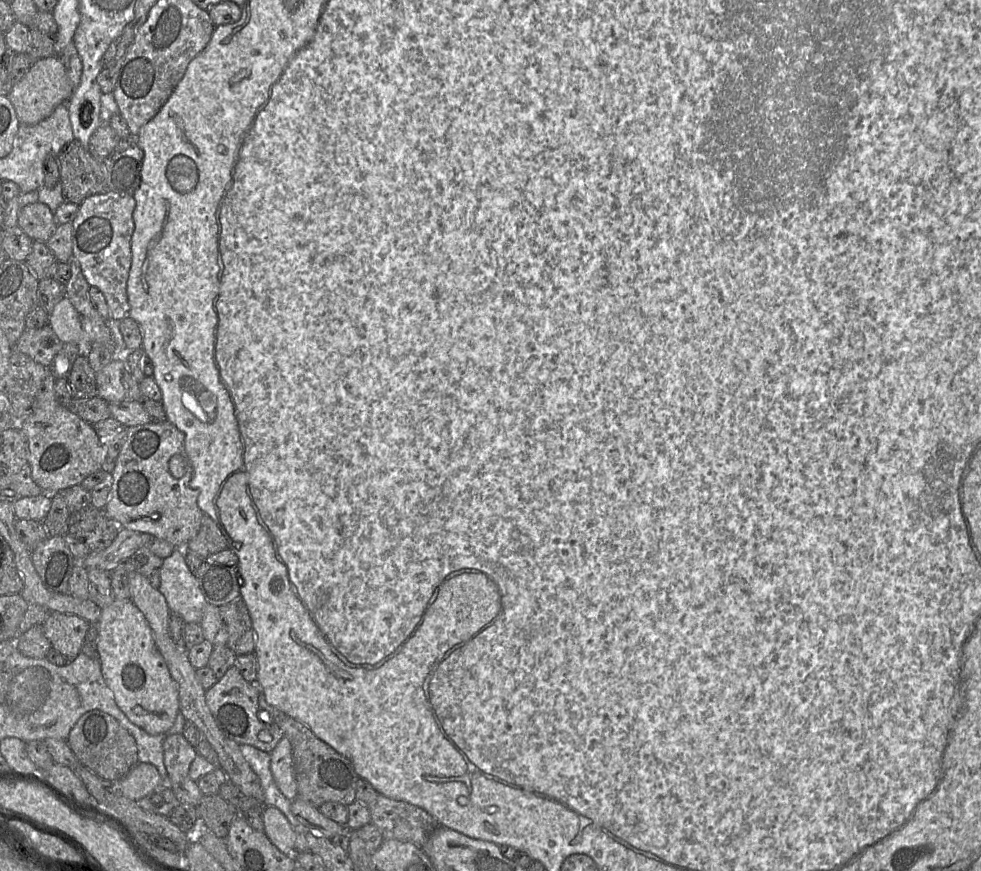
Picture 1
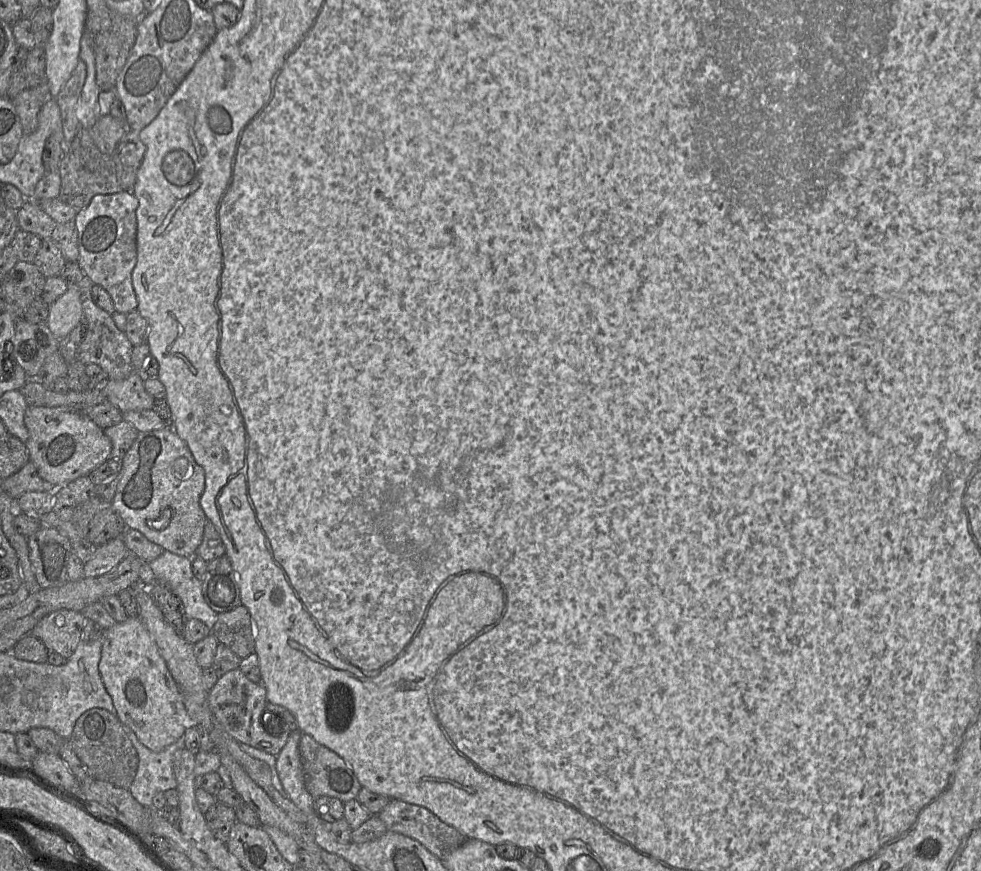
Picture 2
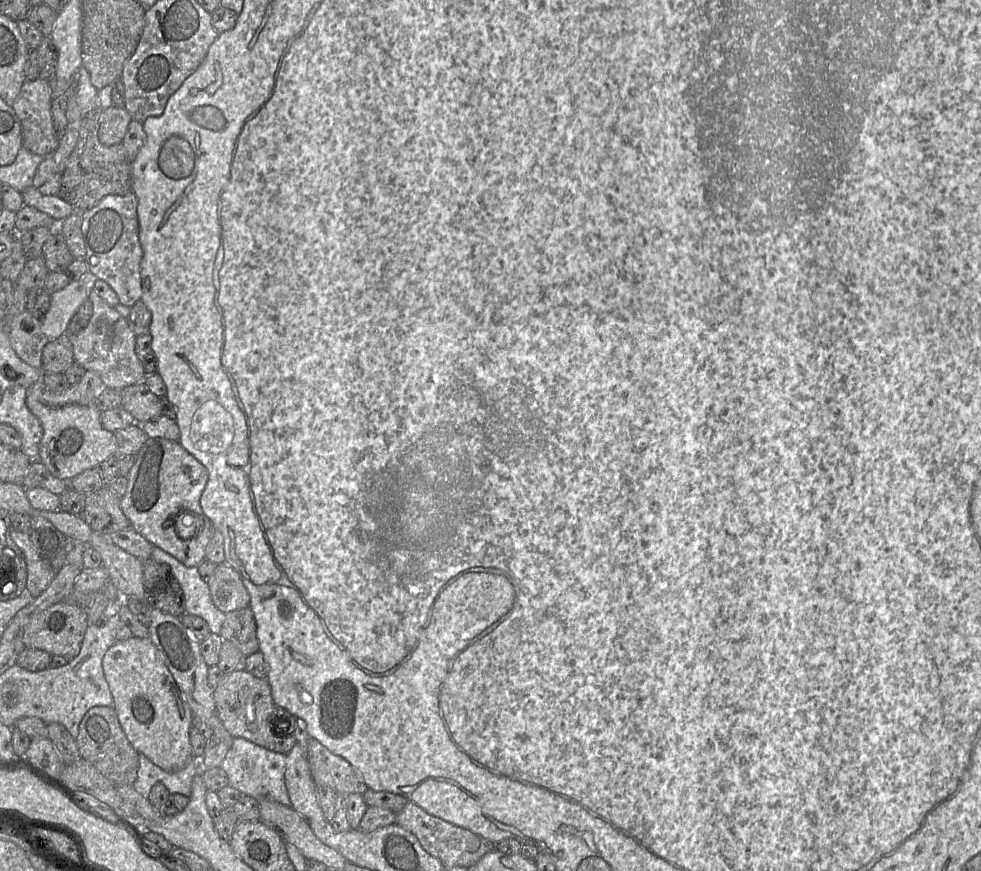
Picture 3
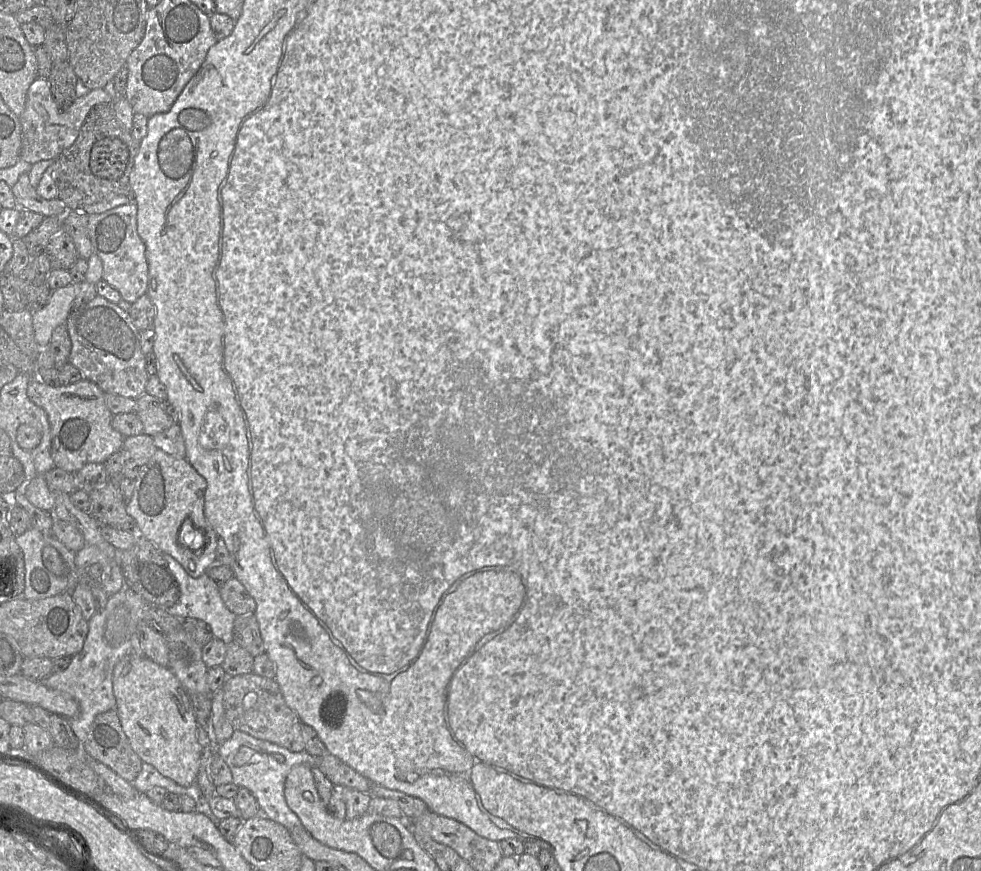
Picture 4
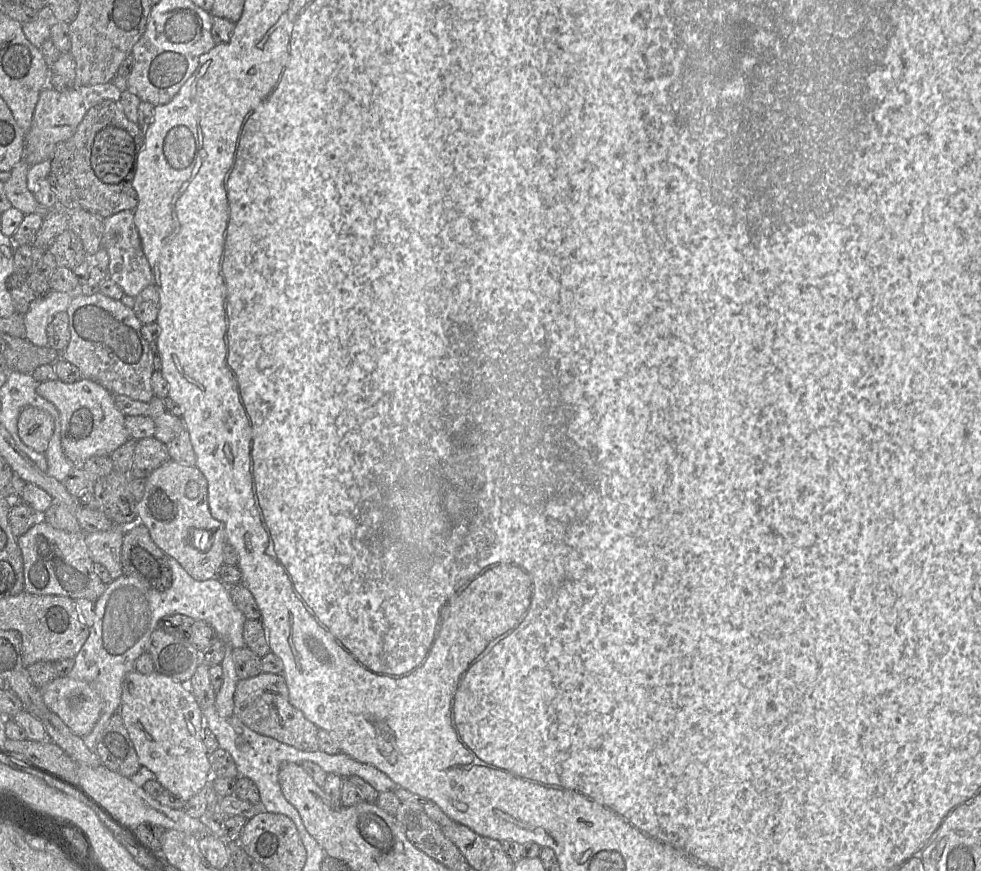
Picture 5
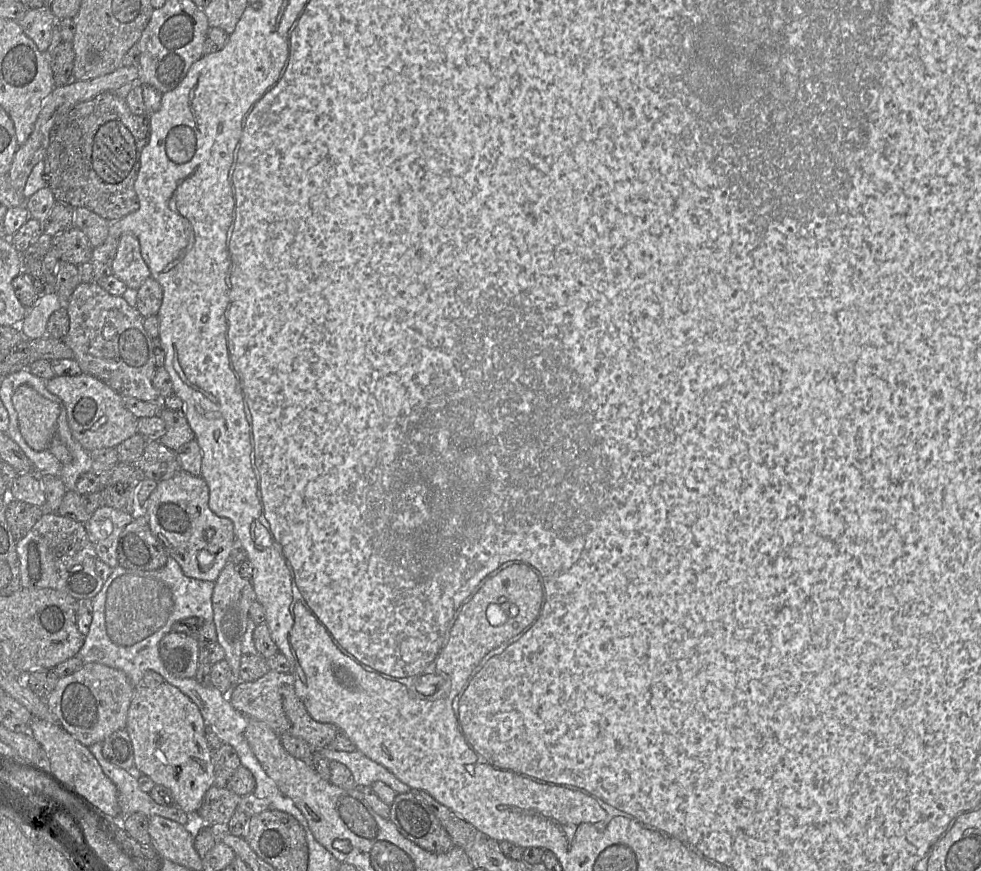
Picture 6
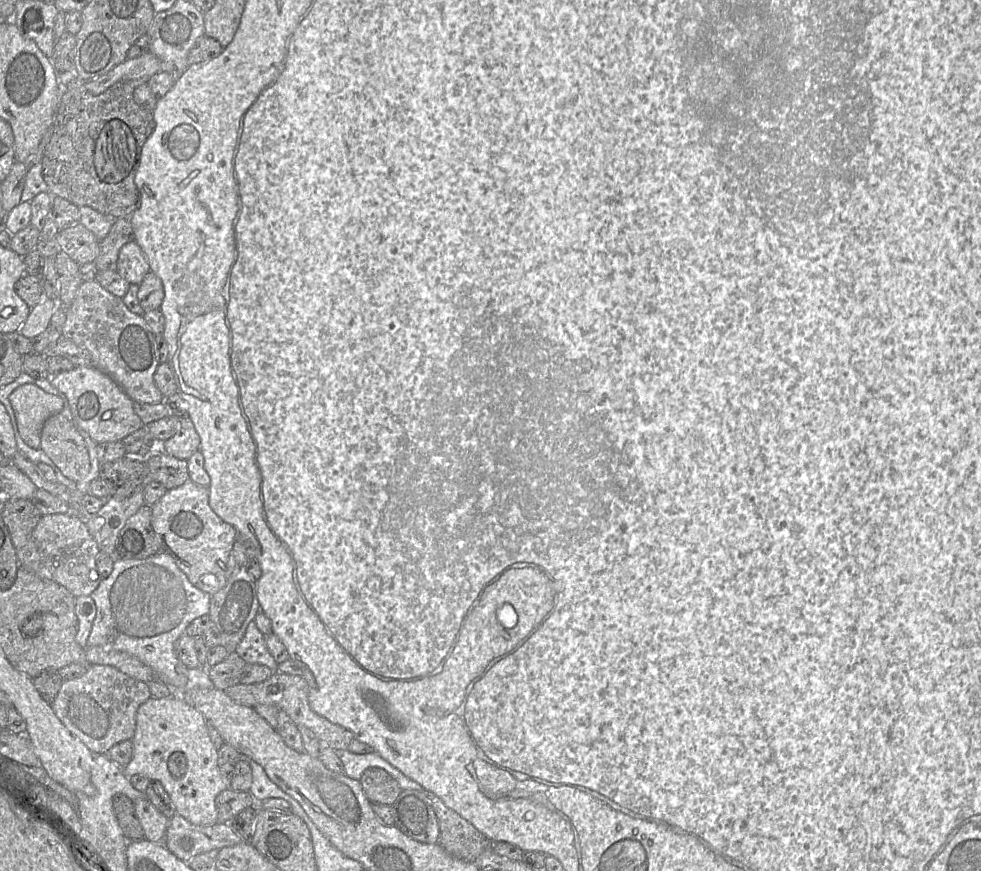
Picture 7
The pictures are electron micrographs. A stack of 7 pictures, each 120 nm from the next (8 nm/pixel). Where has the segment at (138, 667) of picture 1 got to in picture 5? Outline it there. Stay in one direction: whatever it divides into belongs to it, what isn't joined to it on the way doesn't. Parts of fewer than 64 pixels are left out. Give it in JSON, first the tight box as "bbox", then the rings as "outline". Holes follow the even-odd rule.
{"bbox":[119,671,211,802],"outline":[[[154,671],[141,674],[129,672],[122,682],[119,713],[134,745],[141,766],[155,774],[162,787],[187,802],[211,779],[211,766],[202,738],[203,713],[188,683],[181,683]]]}

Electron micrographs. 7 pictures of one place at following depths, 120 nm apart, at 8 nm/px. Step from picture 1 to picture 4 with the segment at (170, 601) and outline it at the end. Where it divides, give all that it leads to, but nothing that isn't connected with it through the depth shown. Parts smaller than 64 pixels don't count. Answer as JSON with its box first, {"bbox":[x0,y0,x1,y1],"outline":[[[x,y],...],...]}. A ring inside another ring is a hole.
{"bbox":[164,553,236,644],"outline":[[[164,553],[169,570],[173,574],[180,591],[178,602],[170,608],[165,609],[170,615],[180,619],[195,618],[206,622],[215,638],[220,639],[225,644],[233,642],[233,626],[236,615],[231,612],[222,601],[219,591],[219,584],[211,579],[207,574],[198,578],[188,575],[185,569],[172,556]]]}

